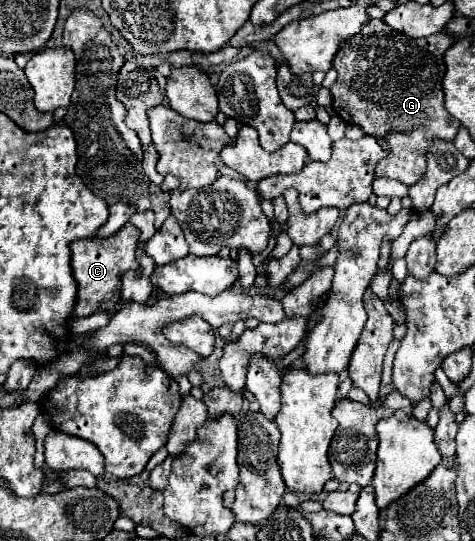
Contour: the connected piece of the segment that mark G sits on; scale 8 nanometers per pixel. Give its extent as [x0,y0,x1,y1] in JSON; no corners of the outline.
[330,20,456,186]

